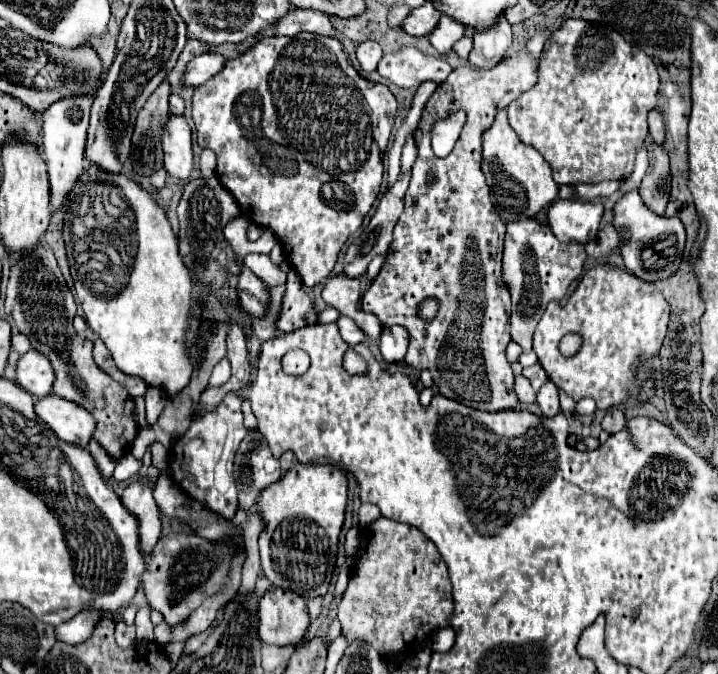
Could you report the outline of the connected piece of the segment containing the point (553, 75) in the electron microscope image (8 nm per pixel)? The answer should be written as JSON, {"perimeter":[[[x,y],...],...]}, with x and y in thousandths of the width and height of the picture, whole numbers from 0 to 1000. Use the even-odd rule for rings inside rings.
{"perimeter":[[[788,30],[760,59],[749,122],[708,157],[710,187],[769,246],[777,273],[869,267],[903,202],[900,172],[914,160],[911,92],[861,47],[816,30]]]}

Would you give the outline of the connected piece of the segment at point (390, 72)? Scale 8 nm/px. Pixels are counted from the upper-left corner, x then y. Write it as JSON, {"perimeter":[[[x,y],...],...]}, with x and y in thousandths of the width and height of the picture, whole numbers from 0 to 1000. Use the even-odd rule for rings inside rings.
{"perimeter":[[[560,71],[552,80],[535,80],[526,95],[526,110],[560,131],[591,119],[613,125],[627,107],[630,101],[624,92],[604,83],[591,83],[579,71]]]}

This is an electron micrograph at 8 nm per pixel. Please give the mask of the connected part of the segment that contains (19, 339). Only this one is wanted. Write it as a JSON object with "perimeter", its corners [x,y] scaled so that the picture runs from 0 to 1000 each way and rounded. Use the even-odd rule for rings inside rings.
{"perimeter":[[[19,496],[17,499],[17,519],[22,519],[25,525],[36,525],[39,519],[45,519],[42,504],[33,496]]]}

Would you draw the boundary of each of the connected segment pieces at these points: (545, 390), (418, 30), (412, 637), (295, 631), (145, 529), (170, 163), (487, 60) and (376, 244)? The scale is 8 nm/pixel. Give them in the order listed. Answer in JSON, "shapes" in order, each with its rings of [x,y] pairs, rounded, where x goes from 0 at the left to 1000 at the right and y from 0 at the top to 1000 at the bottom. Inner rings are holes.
{"shapes":[[[[763,564],[752,582],[749,582],[749,602],[758,617],[774,617],[780,611],[780,593],[777,593],[777,576],[769,564]]],[[[593,3],[591,9],[571,18],[571,24],[563,30],[563,45],[574,53],[596,53],[613,30],[613,18],[604,12],[602,3]]],[[[526,769],[518,774],[501,801],[496,822],[496,846],[490,849],[487,866],[471,896],[471,920],[476,923],[476,938],[485,955],[510,955],[518,958],[535,976],[574,973],[582,961],[593,955],[602,938],[627,929],[632,911],[630,866],[624,858],[621,837],[616,834],[604,804],[591,795],[579,780],[552,774],[543,769]]],[[[376,872],[362,887],[359,920],[359,941],[376,958],[415,955],[432,926],[426,890],[393,872]]],[[[184,715],[170,730],[170,748],[192,766],[198,786],[198,816],[212,819],[214,807],[223,798],[223,754],[214,742],[217,715]]],[[[237,172],[226,202],[228,249],[242,267],[262,267],[270,252],[267,196],[256,172]]],[[[699,21],[691,27],[688,39],[663,45],[660,71],[655,77],[652,92],[671,104],[688,101],[702,89],[710,68],[713,68],[713,39],[708,36],[705,24]]],[[[571,202],[565,208],[565,217],[560,220],[560,258],[557,258],[557,267],[549,273],[549,279],[543,279],[535,294],[529,297],[526,309],[524,309],[524,318],[515,323],[515,332],[504,341],[504,347],[485,365],[482,371],[482,380],[479,380],[479,407],[485,412],[499,412],[510,404],[513,392],[518,389],[521,380],[532,377],[532,371],[540,371],[543,365],[543,356],[546,356],[546,338],[549,332],[554,329],[557,318],[560,318],[560,309],[563,309],[563,285],[568,279],[568,270],[571,270],[571,252],[574,252],[574,243],[579,240],[579,211],[577,205]]]]}

